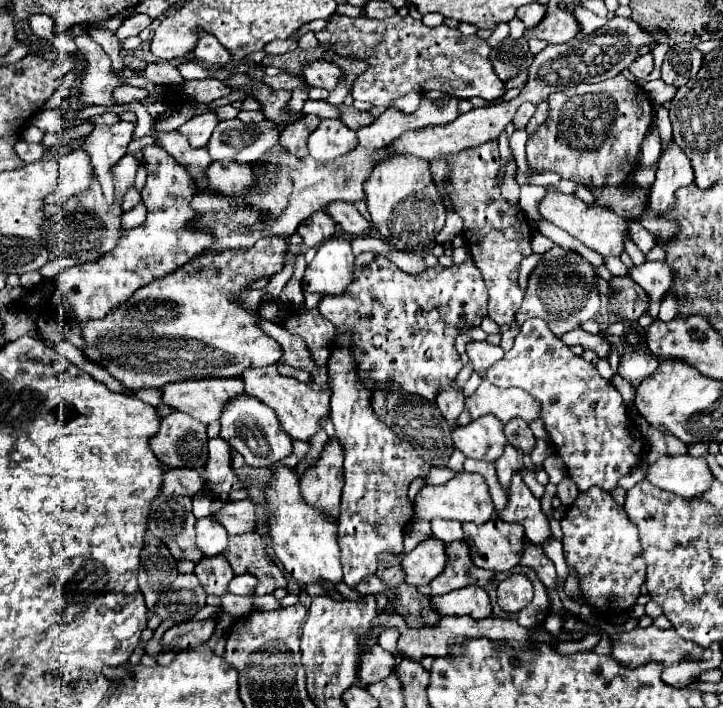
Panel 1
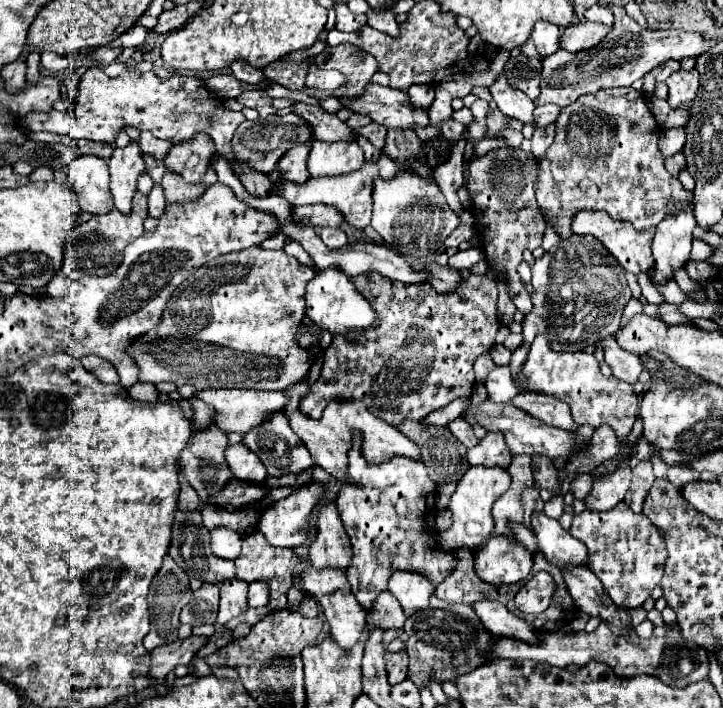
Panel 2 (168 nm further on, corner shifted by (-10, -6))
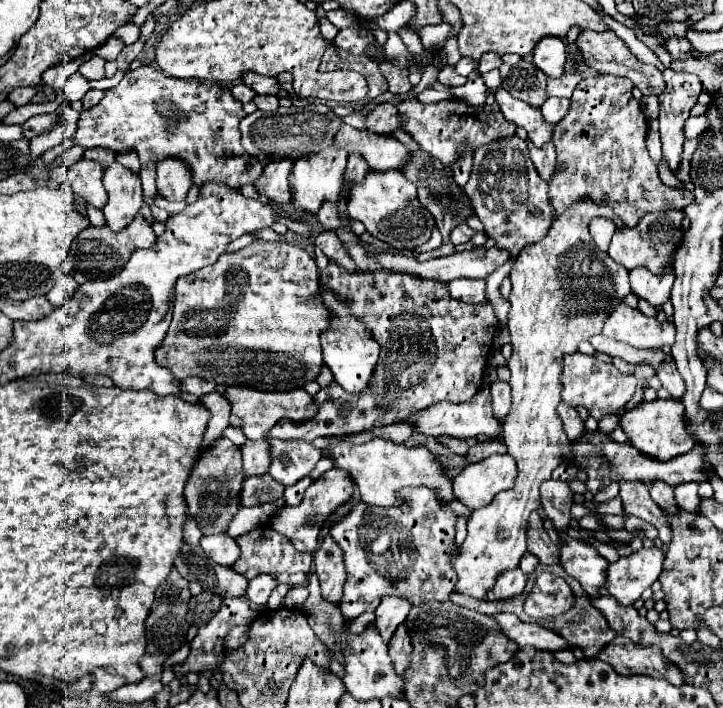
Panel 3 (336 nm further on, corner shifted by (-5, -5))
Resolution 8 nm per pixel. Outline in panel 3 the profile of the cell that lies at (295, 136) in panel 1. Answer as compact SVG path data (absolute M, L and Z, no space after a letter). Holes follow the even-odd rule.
M284 157L278 161L270 161L264 167L262 177L254 185L264 197L276 201L276 203L288 203L292 199L292 189L290 189L290 173L294 167L294 159Z

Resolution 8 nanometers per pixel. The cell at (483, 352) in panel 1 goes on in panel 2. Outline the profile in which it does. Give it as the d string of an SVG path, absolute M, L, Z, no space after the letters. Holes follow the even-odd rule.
M499 366L493 372L489 372L485 386L493 402L509 402L519 392L519 388L511 380L511 370L507 366L505 368Z

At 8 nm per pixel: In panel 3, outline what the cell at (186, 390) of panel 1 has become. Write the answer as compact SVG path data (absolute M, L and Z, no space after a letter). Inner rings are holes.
M226 387L222 393L230 405L232 405L232 415L230 415L230 427L242 429L242 433L248 439L264 439L268 431L278 423L278 419L288 417L288 419L310 419L314 417L316 405L312 395L308 395L304 389L290 389L290 391L258 391L250 387Z

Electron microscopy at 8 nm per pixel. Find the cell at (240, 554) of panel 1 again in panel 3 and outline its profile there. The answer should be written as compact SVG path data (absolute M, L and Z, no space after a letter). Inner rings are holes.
M260 527L256 531L250 531L246 535L236 537L242 555L238 561L232 565L234 571L244 575L246 579L254 579L258 575L272 575L278 583L288 583L288 585L304 585L310 577L312 569L312 553L300 553L294 549L294 545L288 539L282 539L276 531L270 531L270 527Z

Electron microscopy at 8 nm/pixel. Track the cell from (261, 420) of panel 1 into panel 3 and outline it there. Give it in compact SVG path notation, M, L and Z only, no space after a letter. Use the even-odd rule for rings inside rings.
M278 441L270 445L272 463L268 473L282 485L294 485L298 479L306 477L322 457L322 451L306 441Z

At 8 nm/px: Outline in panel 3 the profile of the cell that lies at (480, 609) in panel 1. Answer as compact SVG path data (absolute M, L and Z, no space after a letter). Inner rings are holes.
M498 613L498 615L494 615L494 619L500 625L502 633L510 641L518 643L518 647L530 645L530 647L544 649L544 651L568 649L568 643L558 633L554 633L538 623L524 623L514 613Z

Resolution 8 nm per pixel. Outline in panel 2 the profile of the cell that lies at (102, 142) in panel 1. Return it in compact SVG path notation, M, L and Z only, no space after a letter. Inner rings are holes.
M129 144L127 148L115 148L109 174L111 174L111 194L115 200L115 208L123 214L131 214L131 200L137 192L137 178L145 172L145 162L141 158L141 150L137 144Z

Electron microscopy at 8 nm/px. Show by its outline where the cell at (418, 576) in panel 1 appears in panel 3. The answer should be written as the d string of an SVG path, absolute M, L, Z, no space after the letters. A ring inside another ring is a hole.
M384 597L382 603L378 605L376 613L376 627L384 639L384 643L390 641L390 637L394 635L394 631L398 629L398 625L402 625L408 617L412 609L412 603L408 599L402 597Z

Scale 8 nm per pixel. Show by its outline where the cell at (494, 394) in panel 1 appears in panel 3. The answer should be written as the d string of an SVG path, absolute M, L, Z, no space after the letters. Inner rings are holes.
M564 403L558 405L558 417L562 419L562 429L570 439L578 439L578 431L582 431L584 423L578 417L578 411L570 411L570 407L566 407Z

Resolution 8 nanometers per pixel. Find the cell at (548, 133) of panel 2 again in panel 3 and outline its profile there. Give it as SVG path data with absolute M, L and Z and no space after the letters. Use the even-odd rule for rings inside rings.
M528 141L528 151L530 151L530 159L532 159L532 163L536 165L536 169L538 169L538 173L542 175L542 179L550 179L550 175L552 175L552 171L554 171L554 167L556 167L556 153L554 153L554 143L550 141L546 147L540 147L540 149L536 149L534 147L534 143L530 143Z

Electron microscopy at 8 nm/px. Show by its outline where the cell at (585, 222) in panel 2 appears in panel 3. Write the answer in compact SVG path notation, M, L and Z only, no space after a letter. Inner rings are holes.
M668 211L666 215L646 215L646 219L642 219L642 223L638 223L638 227L632 227L632 229L630 227L616 227L614 237L610 241L608 255L616 263L626 267L628 271L638 265L644 265L652 273L662 273L666 263L672 259L682 235L684 235L682 223L684 223L682 211Z

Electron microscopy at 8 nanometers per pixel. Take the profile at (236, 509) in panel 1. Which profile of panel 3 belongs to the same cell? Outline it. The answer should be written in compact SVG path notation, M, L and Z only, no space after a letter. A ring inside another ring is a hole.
M330 469L326 473L322 473L316 481L312 481L312 485L306 489L306 495L302 499L300 505L292 507L292 505L284 505L276 515L270 517L270 527L274 531L278 531L280 535L288 537L290 543L294 543L294 547L298 551L314 551L318 547L318 533L320 533L320 527L324 523L324 519L332 513L332 509L336 509L340 503L348 501L354 487L352 487L352 479L350 475L346 475L346 471L342 469Z

